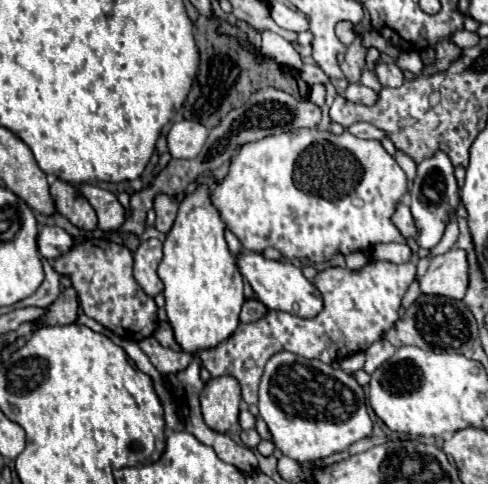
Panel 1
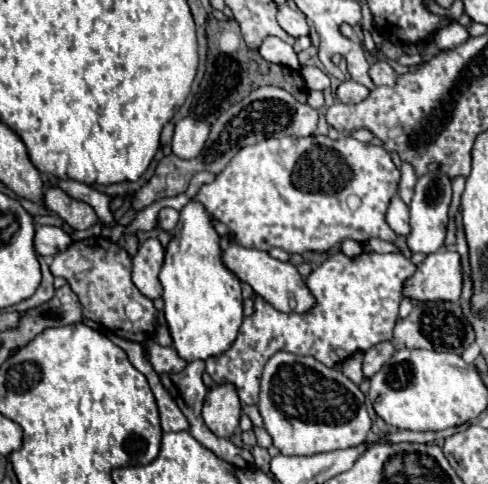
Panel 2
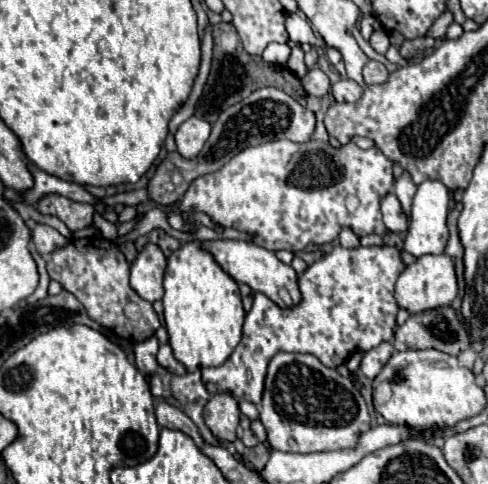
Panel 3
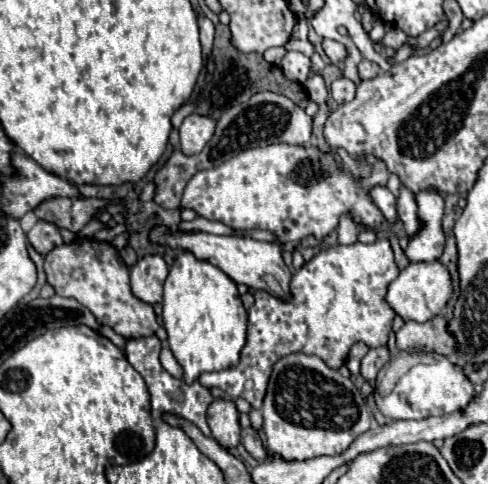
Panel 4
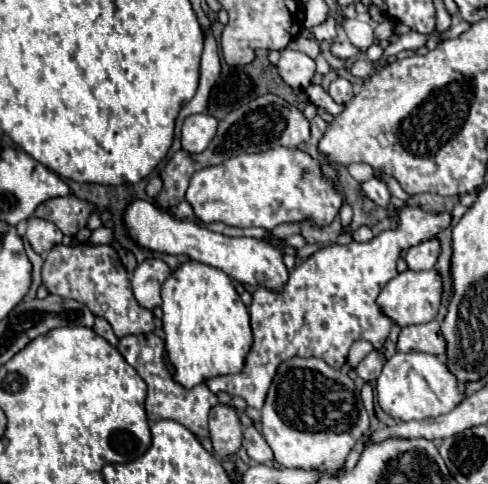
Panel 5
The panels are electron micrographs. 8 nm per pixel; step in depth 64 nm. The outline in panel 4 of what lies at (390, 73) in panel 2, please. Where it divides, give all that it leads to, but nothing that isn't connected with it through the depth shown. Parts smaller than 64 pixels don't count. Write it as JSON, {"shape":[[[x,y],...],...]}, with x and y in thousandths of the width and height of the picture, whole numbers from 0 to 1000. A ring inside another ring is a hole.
{"shape":[[[742,124],[742,132],[734,136],[734,149],[738,149],[738,161],[742,165],[754,165],[754,161],[766,161],[779,153],[779,136],[770,128],[758,128],[758,124]]]}

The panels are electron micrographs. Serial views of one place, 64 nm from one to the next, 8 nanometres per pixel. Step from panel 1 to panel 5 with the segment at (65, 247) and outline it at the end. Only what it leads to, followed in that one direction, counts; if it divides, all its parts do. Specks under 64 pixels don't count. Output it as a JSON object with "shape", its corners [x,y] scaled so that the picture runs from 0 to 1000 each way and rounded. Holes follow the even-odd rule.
{"shape":[[[66,450],[57,459],[53,496],[70,512],[70,521],[78,521],[82,529],[90,529],[94,521],[102,521],[115,504],[123,504],[127,492],[131,492],[131,483],[107,459],[98,459],[98,455]]]}

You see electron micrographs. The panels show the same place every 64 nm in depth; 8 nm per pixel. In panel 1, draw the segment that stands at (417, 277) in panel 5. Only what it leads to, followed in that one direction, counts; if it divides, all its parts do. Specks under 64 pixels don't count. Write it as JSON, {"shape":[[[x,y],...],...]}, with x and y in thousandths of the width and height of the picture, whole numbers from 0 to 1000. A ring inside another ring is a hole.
{"shape":[[[926,512],[906,529],[889,529],[877,562],[861,579],[861,599],[869,607],[918,612],[947,620],[959,595],[959,537],[955,521]]]}

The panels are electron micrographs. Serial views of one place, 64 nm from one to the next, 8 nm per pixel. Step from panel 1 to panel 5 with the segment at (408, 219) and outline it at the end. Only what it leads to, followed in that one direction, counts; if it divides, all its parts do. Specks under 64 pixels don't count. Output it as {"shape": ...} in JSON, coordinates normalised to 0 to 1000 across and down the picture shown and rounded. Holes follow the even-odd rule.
{"shape":[[[762,368],[762,372],[754,372],[754,376],[742,380],[742,393],[746,393],[746,401],[750,401],[766,421],[775,421],[779,430],[795,430],[803,401],[795,397],[795,388],[791,388],[787,376]]]}

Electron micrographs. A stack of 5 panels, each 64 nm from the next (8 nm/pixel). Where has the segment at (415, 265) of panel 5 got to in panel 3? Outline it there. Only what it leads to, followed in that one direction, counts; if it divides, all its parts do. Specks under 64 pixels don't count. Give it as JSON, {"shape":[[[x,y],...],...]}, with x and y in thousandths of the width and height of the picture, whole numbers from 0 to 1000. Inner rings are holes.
{"shape":[[[869,372],[857,384],[857,397],[844,417],[844,438],[840,438],[840,471],[828,496],[832,521],[840,521],[852,533],[869,525],[910,521],[910,508],[918,500],[918,467],[914,467],[918,421],[922,421],[922,393],[910,380],[902,380],[902,372]]]}

